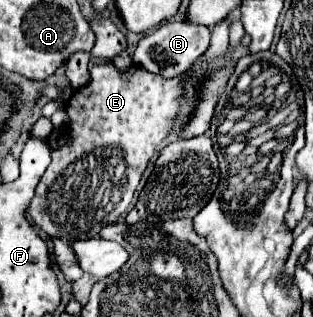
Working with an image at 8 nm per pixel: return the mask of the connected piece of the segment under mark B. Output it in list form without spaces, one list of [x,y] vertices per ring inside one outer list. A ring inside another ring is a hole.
[[[168,21],[160,25],[156,31],[148,33],[146,37],[140,39],[136,51],[134,51],[134,63],[144,67],[150,73],[158,73],[166,79],[176,77],[192,67],[192,63],[206,53],[210,45],[210,29],[202,25],[192,25],[186,21]]]

